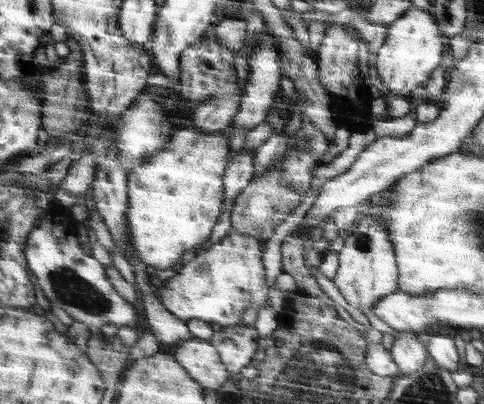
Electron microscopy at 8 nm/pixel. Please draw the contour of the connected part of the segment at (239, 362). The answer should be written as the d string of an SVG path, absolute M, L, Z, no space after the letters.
M245 324L222 328L215 332L211 341L221 352L223 364L234 374L250 364L260 345L257 330Z

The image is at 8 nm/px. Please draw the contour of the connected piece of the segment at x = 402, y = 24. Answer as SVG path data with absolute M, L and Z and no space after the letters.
M414 5L410 7L398 20L388 26L387 39L377 52L374 70L378 80L388 86L392 93L408 97L408 93L424 86L442 62L444 52L444 36L440 32L440 25L426 11Z

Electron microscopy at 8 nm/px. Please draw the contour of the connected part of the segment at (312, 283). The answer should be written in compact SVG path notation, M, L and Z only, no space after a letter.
M291 233L286 236L281 244L281 262L283 272L294 277L299 293L310 294L322 299L326 304L335 303L320 289L311 268L306 264L304 252L306 239Z

